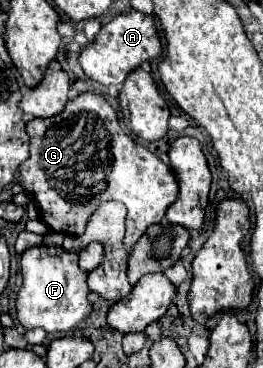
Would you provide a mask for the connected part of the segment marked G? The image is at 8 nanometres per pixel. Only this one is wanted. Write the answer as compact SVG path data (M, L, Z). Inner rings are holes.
M87 92L77 96L75 100L69 100L69 106L57 118L49 118L49 122L45 120L27 122L27 134L31 138L31 156L19 166L21 186L37 202L39 218L55 232L73 236L83 234L87 220L97 210L97 206L107 200L117 200L127 206L127 232L123 244L125 250L131 252L141 234L145 234L145 230L151 224L163 220L167 208L179 194L179 186L175 182L171 168L121 130L117 112L99 94Z

